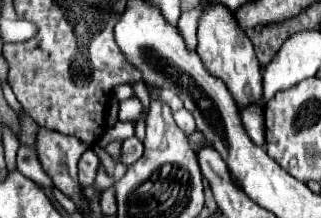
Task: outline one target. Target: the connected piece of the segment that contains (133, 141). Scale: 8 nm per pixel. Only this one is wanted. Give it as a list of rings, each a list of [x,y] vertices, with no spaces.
[[[137,136],[127,138],[127,140],[123,142],[119,162],[121,162],[123,166],[131,166],[131,164],[137,162],[141,156],[143,156],[143,144],[141,144],[141,140],[139,140]]]

